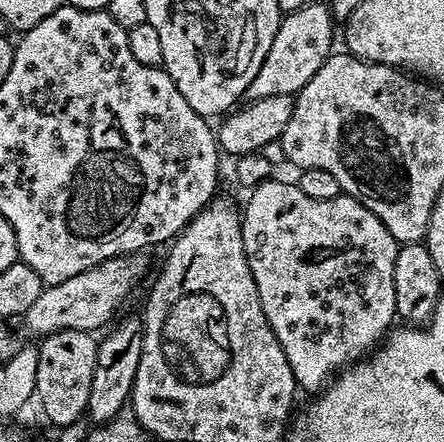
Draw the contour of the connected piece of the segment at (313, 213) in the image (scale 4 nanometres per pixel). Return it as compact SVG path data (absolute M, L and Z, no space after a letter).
M270 180L252 187L249 199L243 202L241 231L243 232L243 248L247 252L247 264L251 268L251 276L255 276L255 288L259 288L259 304L263 304L263 316L267 316L267 324L271 324L271 332L275 332L275 340L279 340L279 348L283 348L283 356L287 356L287 364L291 364L291 372L295 376L298 387L302 391L320 391L329 385L331 379L340 374L346 366L361 361L370 352L381 345L397 318L395 304L395 256L399 243L393 239L391 232L383 228L379 216L375 216L361 202L354 198L342 196L331 200L311 200L292 181L277 182Z

